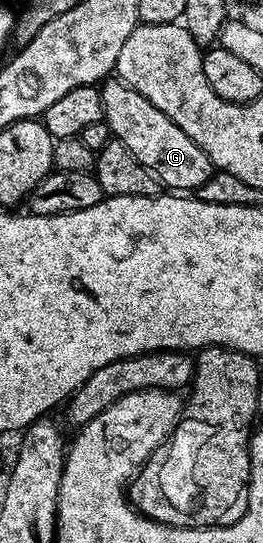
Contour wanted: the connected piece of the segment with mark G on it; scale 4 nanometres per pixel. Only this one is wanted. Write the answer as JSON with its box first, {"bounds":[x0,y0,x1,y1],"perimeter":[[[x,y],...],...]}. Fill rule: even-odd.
{"bounds":[100,76,216,192],"perimeter":[[[117,76],[105,79],[100,89],[104,104],[102,117],[108,124],[111,135],[120,144],[124,144],[128,152],[132,152],[132,156],[140,160],[140,164],[149,168],[167,191],[197,192],[200,184],[207,182],[216,173],[200,144],[196,144],[196,140],[192,140],[192,136],[184,132],[184,128],[172,124],[172,120],[168,120],[168,116],[164,116],[164,112],[160,112],[160,108],[156,108],[152,100],[144,100],[140,92],[133,90]]]}

